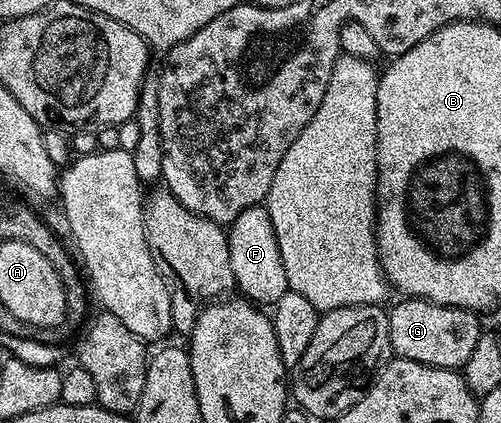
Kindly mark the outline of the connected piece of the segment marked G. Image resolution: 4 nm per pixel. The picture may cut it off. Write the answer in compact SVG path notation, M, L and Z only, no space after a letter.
M404 298L401 301L401 304L394 305L388 312L388 329L390 330L393 353L399 359L422 362L426 366L453 370L463 369L471 352L474 351L474 345L478 343L478 338L482 335L481 317L477 313L471 312L469 308L455 308L454 306L435 304L429 300L415 298Z

